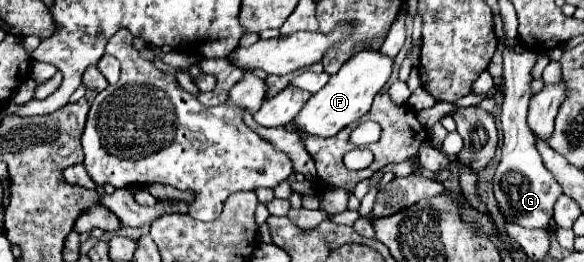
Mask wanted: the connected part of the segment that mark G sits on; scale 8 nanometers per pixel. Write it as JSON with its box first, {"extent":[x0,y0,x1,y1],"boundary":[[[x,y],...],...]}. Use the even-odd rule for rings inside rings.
{"extent":[494,16,562,228],"boundary":[[[496,16],[494,18],[494,32],[496,32],[496,36],[498,36],[498,41],[504,45],[504,74],[502,74],[502,80],[504,80],[504,86],[502,86],[502,92],[504,92],[504,104],[502,104],[502,132],[504,132],[504,140],[502,140],[502,158],[500,158],[500,164],[498,164],[498,170],[496,170],[496,176],[494,176],[494,196],[496,196],[496,202],[498,202],[498,206],[500,206],[500,210],[506,214],[506,216],[510,216],[512,218],[512,222],[516,222],[516,224],[520,224],[520,226],[524,226],[524,228],[548,228],[550,226],[550,220],[552,220],[552,206],[554,206],[554,202],[556,202],[556,198],[562,194],[562,190],[560,190],[560,184],[556,182],[556,178],[544,168],[544,164],[542,164],[542,158],[540,158],[540,154],[538,154],[538,150],[536,150],[536,146],[534,146],[534,136],[532,136],[532,132],[528,130],[528,124],[526,124],[526,112],[528,112],[528,102],[530,102],[530,98],[532,98],[532,88],[530,88],[530,84],[534,82],[534,78],[532,78],[532,68],[534,68],[534,64],[536,64],[537,53],[536,52],[524,52],[524,54],[516,54],[516,52],[510,52],[508,48],[506,48],[506,44],[504,44],[504,29],[503,29],[503,20],[500,16]]]}

